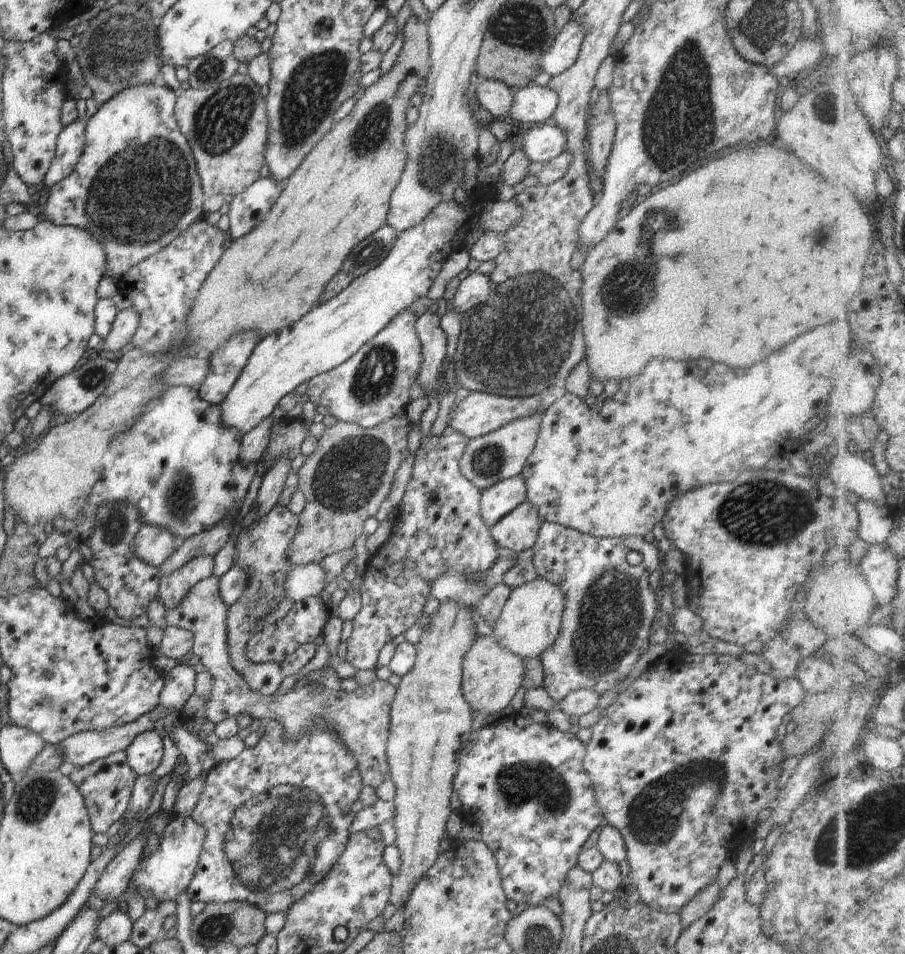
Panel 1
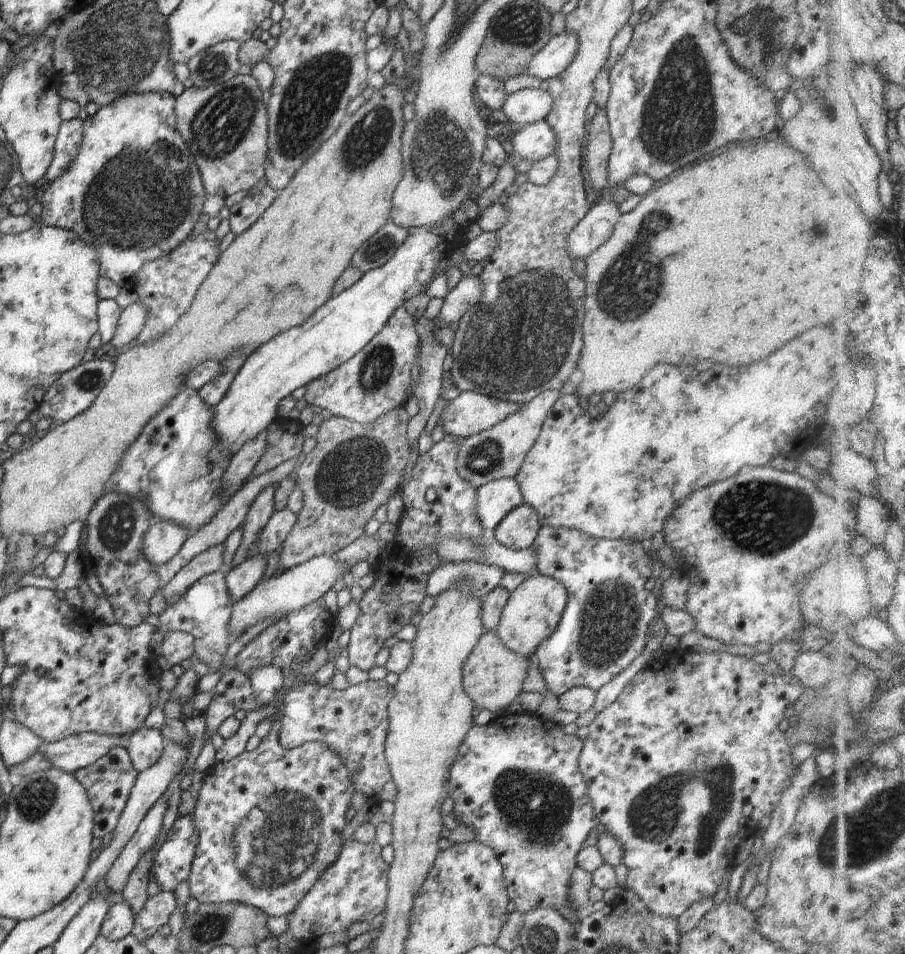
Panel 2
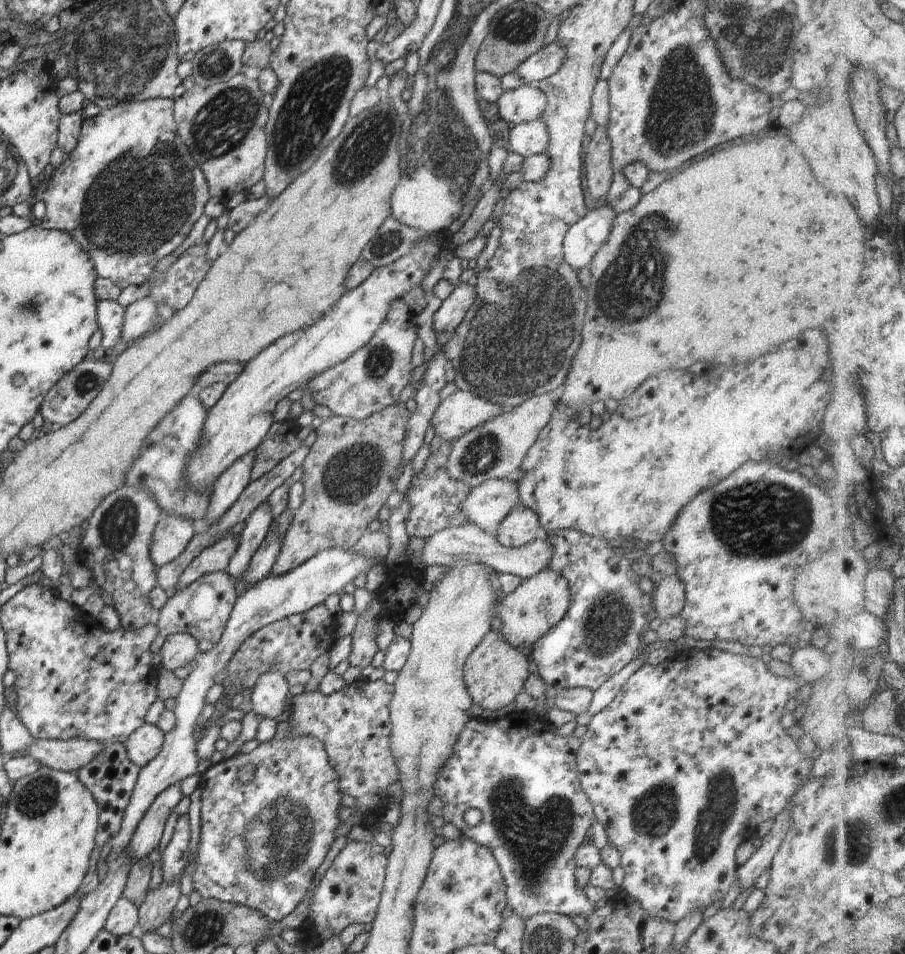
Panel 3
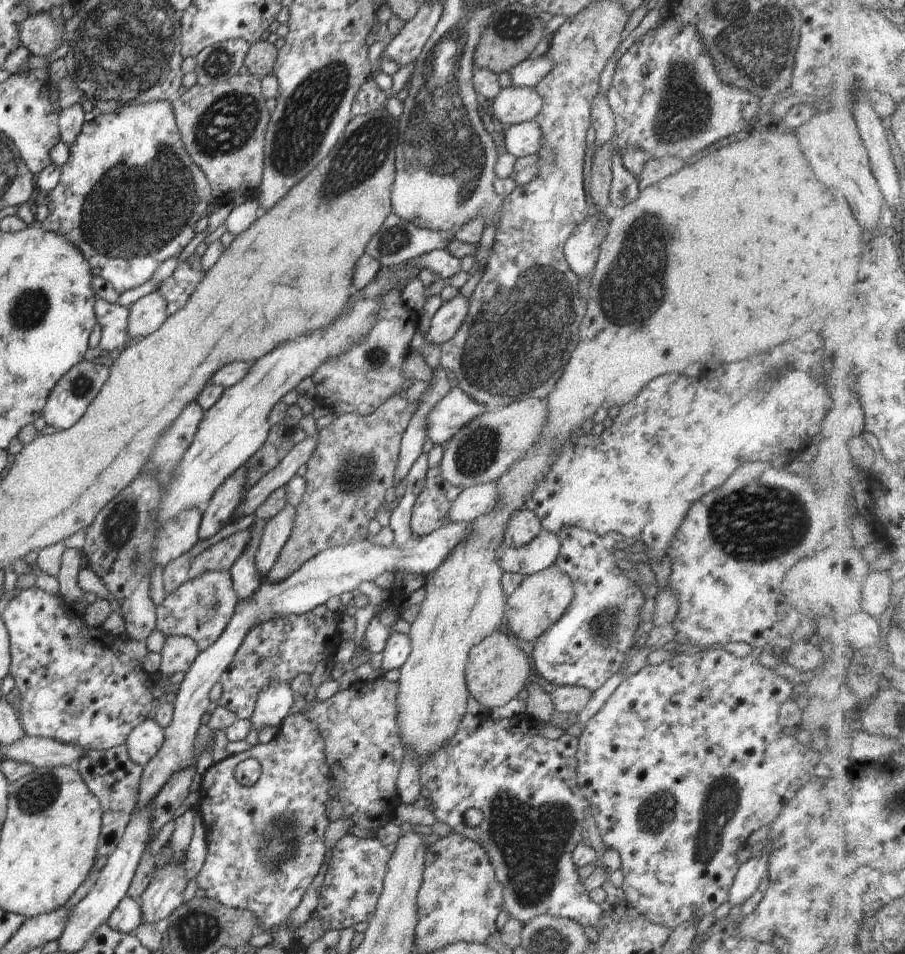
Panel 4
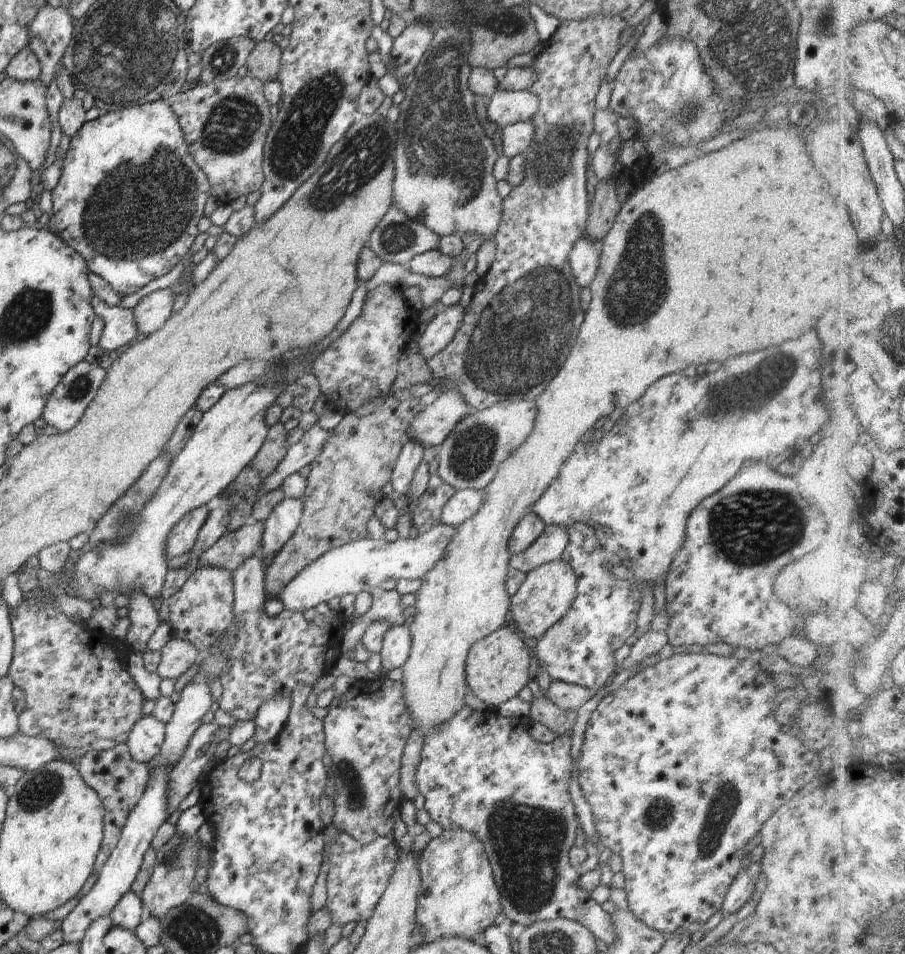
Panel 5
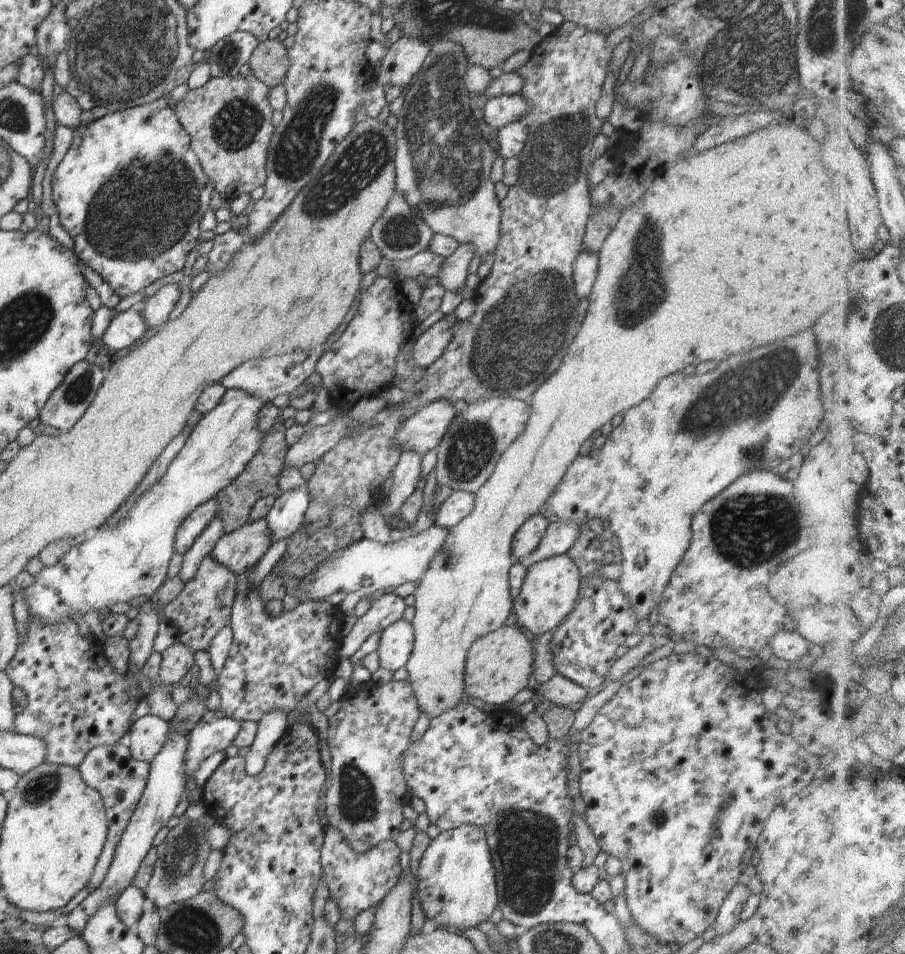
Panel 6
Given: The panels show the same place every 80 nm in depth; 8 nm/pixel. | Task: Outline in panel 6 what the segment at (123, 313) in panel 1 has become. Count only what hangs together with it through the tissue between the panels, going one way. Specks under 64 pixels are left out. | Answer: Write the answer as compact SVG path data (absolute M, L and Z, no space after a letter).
M179 284L164 285L144 302L143 307L138 310L138 314L143 318L147 327L160 327L170 318L170 312L174 310L180 296L178 288Z

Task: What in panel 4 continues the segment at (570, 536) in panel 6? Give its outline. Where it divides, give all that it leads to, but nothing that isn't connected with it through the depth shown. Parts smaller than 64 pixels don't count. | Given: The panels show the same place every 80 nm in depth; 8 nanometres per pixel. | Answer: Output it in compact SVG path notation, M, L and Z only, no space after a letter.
M543 530L530 544L518 548L498 548L498 564L504 573L526 577L553 566L560 554L560 546L556 533Z

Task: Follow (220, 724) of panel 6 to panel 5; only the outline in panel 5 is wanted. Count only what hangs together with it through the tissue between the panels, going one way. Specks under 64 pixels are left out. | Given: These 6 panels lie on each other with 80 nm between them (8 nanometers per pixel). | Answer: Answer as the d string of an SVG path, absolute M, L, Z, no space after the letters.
M215 722L202 723L192 735L185 755L169 772L167 784L167 811L171 815L180 802L194 790L204 767L213 759L218 743L227 740L230 727L220 727Z

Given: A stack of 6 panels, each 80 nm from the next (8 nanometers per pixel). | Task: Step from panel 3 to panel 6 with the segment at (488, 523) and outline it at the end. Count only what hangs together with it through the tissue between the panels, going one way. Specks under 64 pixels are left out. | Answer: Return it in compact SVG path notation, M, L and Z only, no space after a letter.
M453 491L439 506L435 524L450 530L462 522L475 507L475 494L468 491Z

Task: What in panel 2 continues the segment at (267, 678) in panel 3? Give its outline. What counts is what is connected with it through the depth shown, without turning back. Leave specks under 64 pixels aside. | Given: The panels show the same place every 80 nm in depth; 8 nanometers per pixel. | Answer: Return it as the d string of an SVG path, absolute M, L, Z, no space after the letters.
M260 667L250 671L248 678L251 682L256 702L261 708L270 704L278 696L278 700L282 700L284 694L278 694L278 690L282 690L282 684L284 684L282 672Z

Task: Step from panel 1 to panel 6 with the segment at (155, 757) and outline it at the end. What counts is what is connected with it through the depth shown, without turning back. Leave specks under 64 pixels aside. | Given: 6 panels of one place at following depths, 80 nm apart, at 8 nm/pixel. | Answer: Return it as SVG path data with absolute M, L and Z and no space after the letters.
M152 714L136 719L126 736L132 758L151 763L152 759L165 747L170 730L169 723Z

